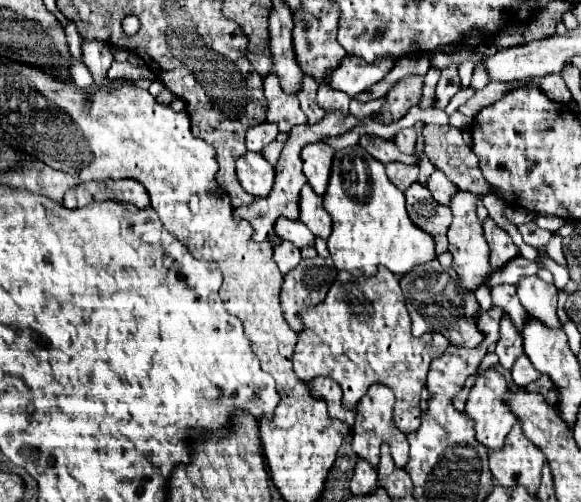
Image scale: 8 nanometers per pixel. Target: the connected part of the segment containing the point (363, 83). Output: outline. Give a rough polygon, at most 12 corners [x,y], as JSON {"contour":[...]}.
{"contour":[[345,56],[323,82],[357,96],[393,68],[395,58],[373,64]]}

